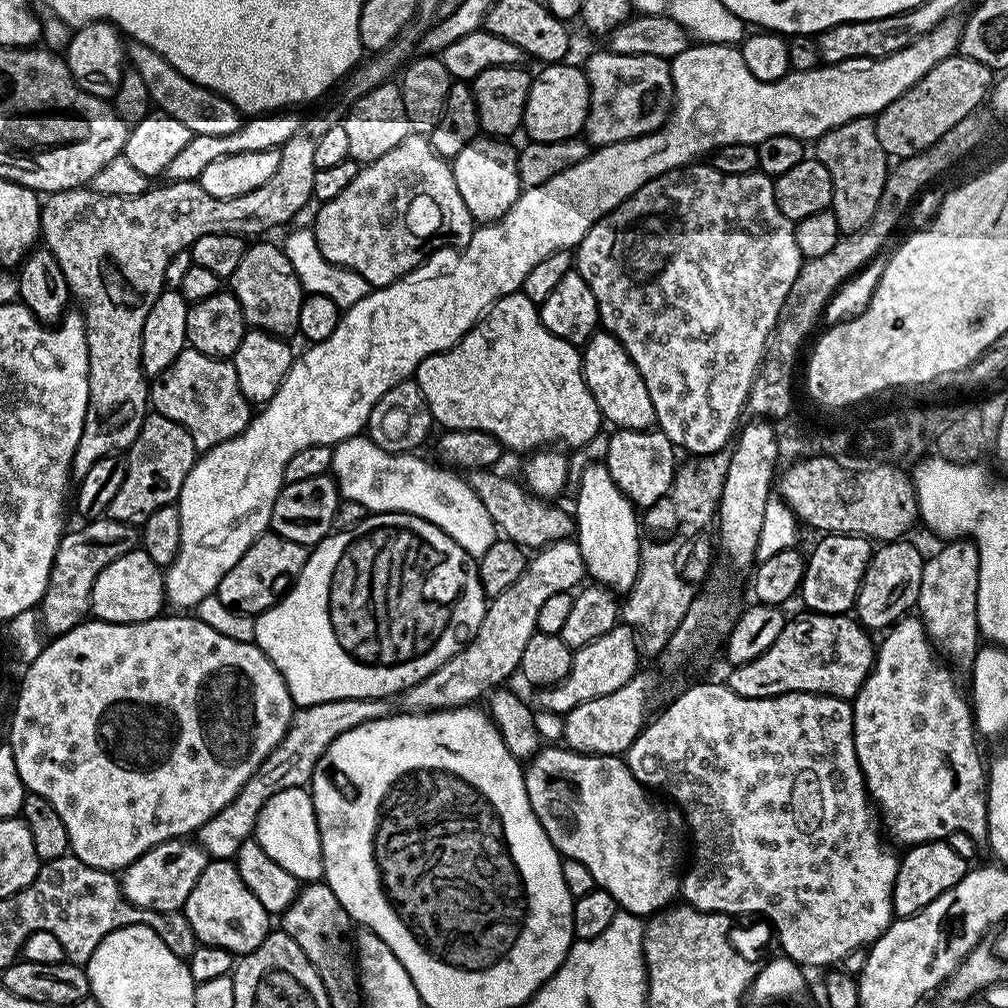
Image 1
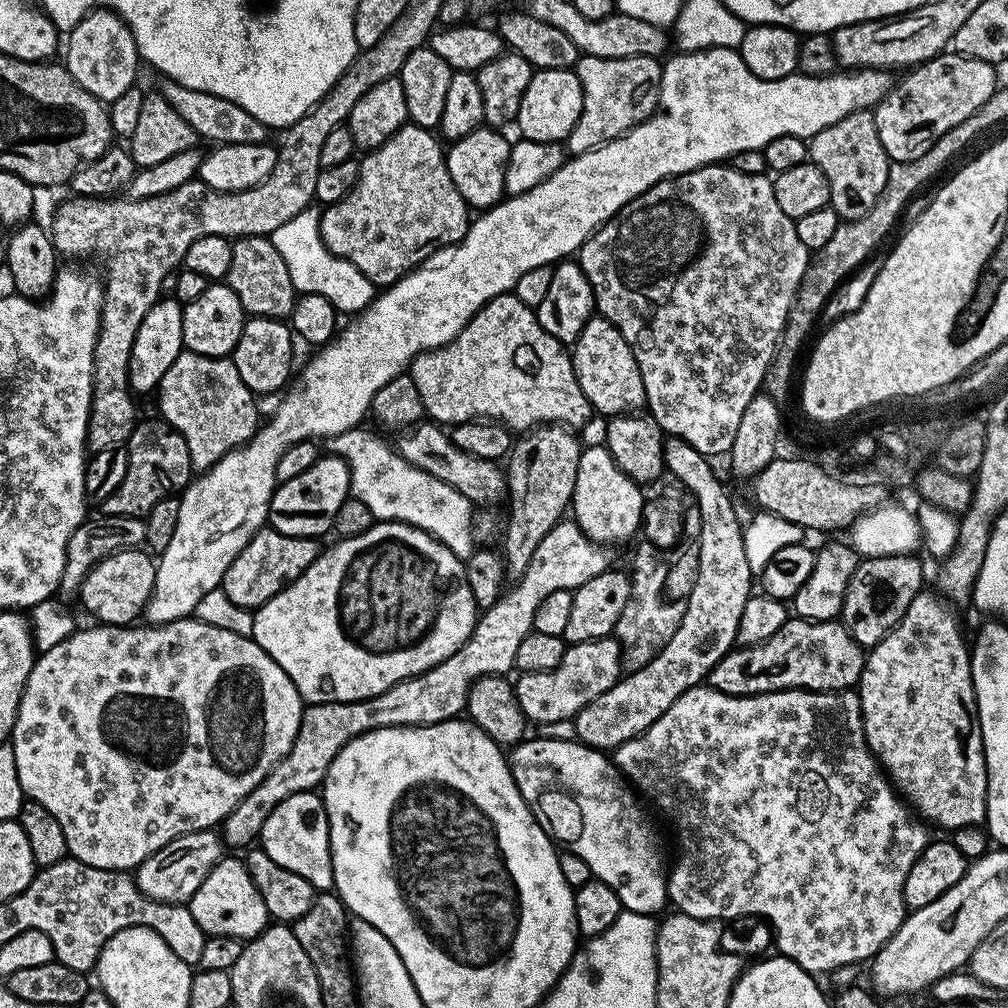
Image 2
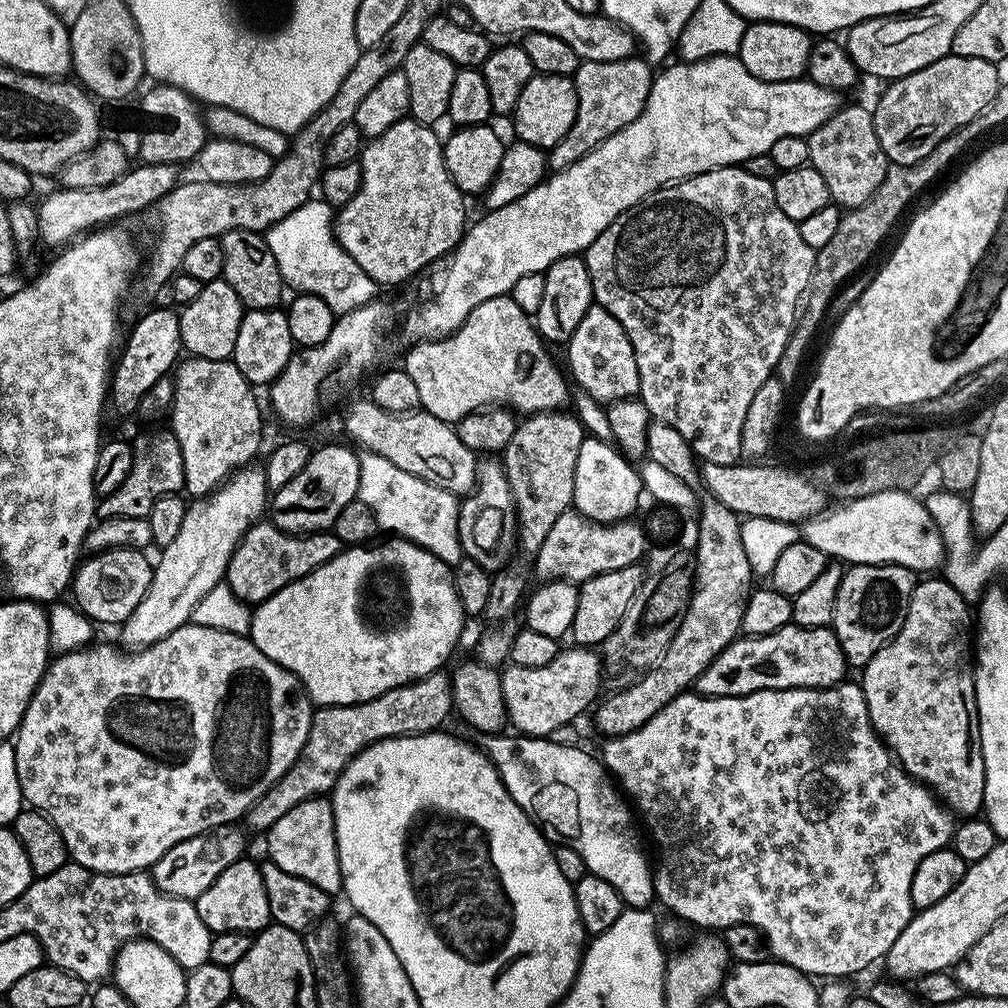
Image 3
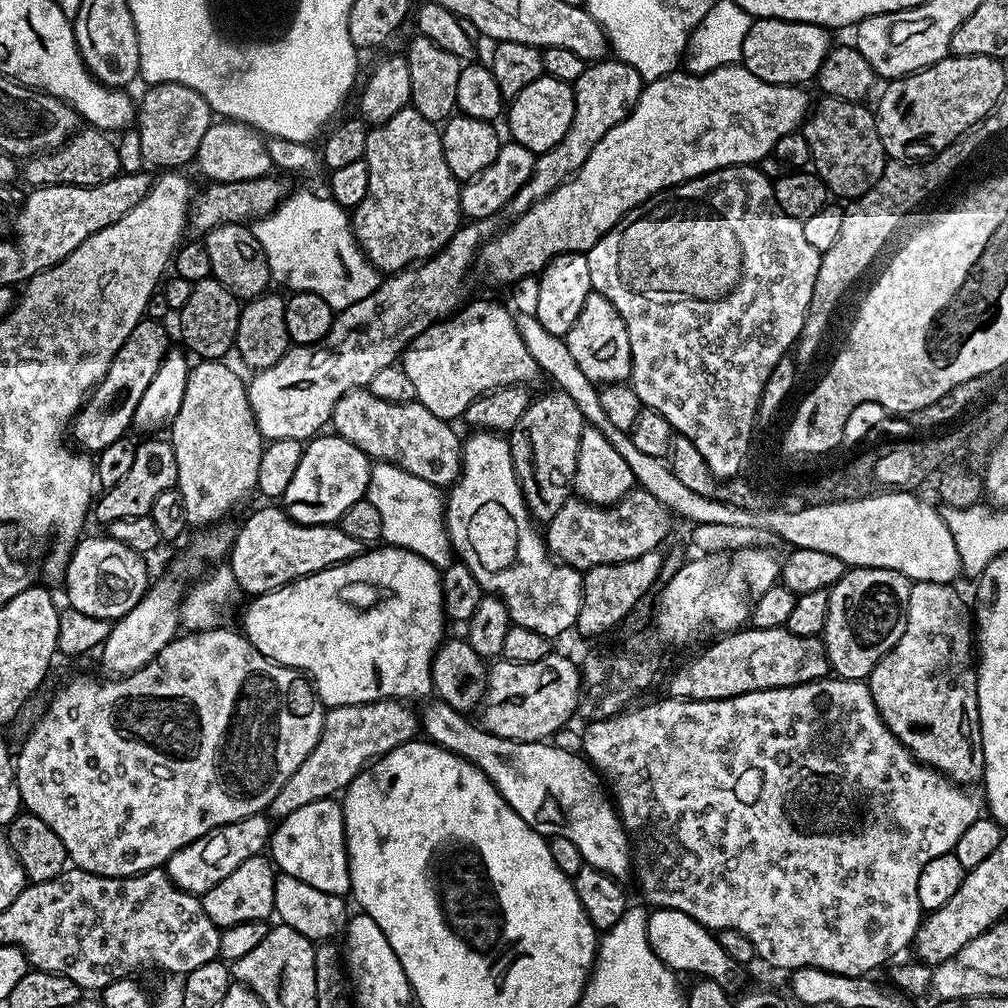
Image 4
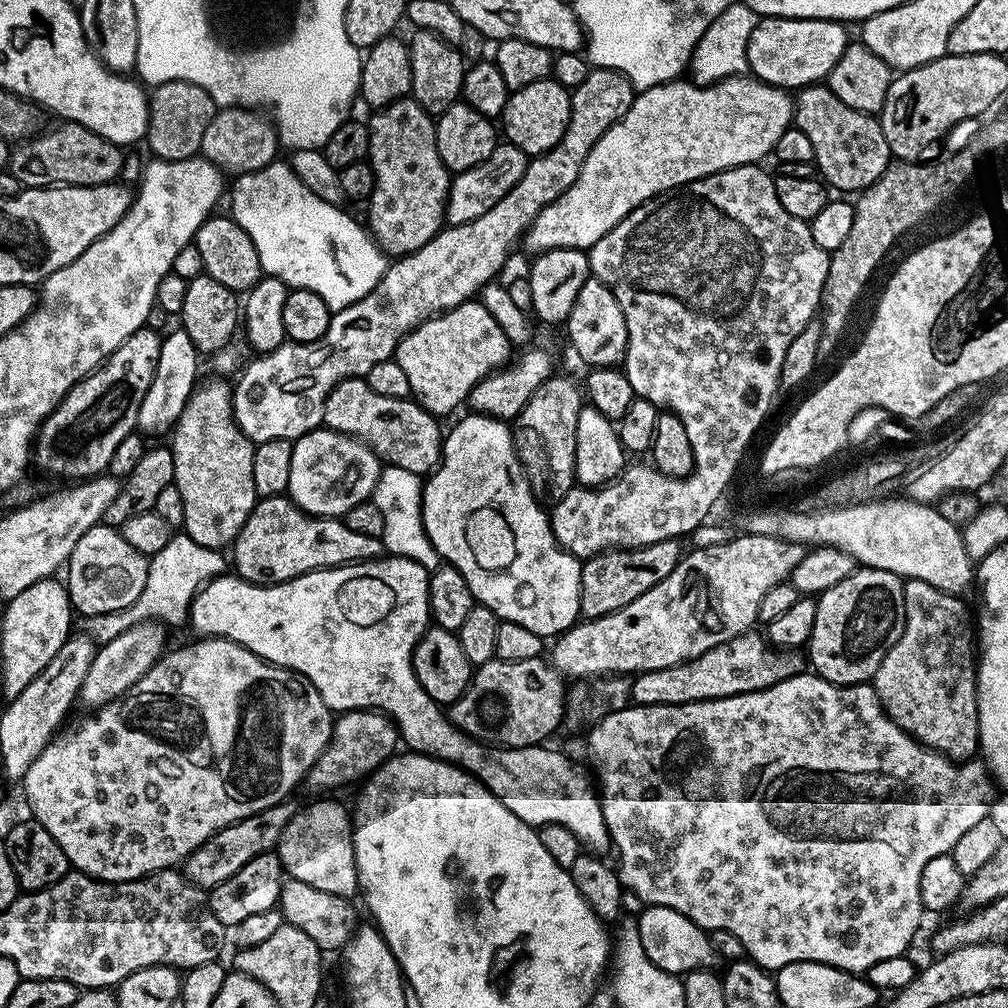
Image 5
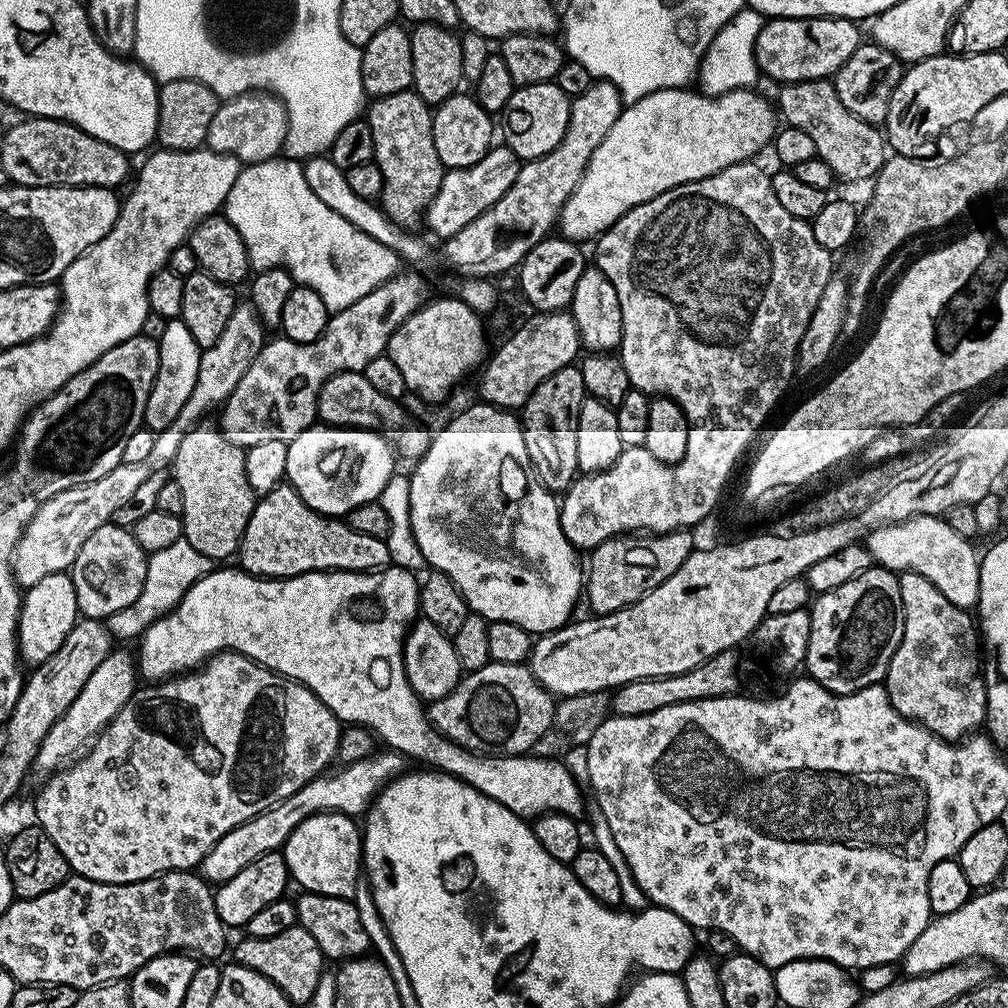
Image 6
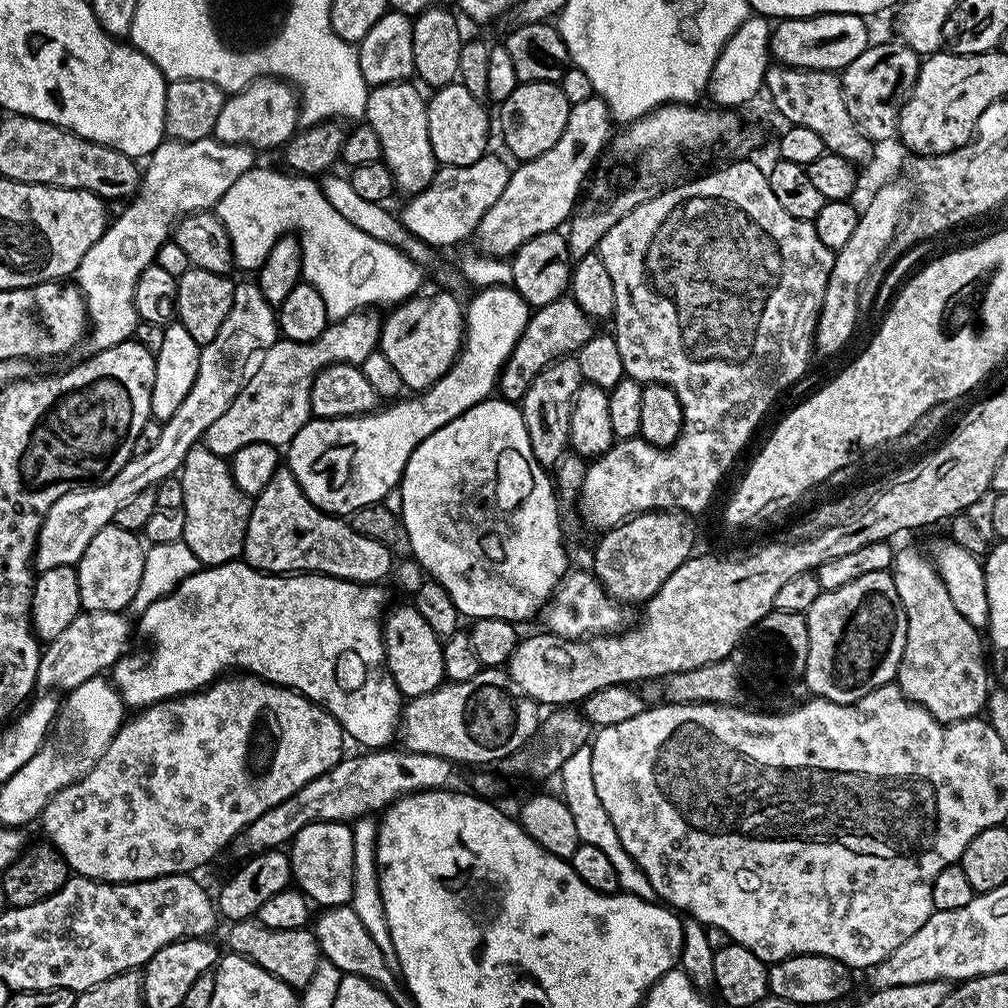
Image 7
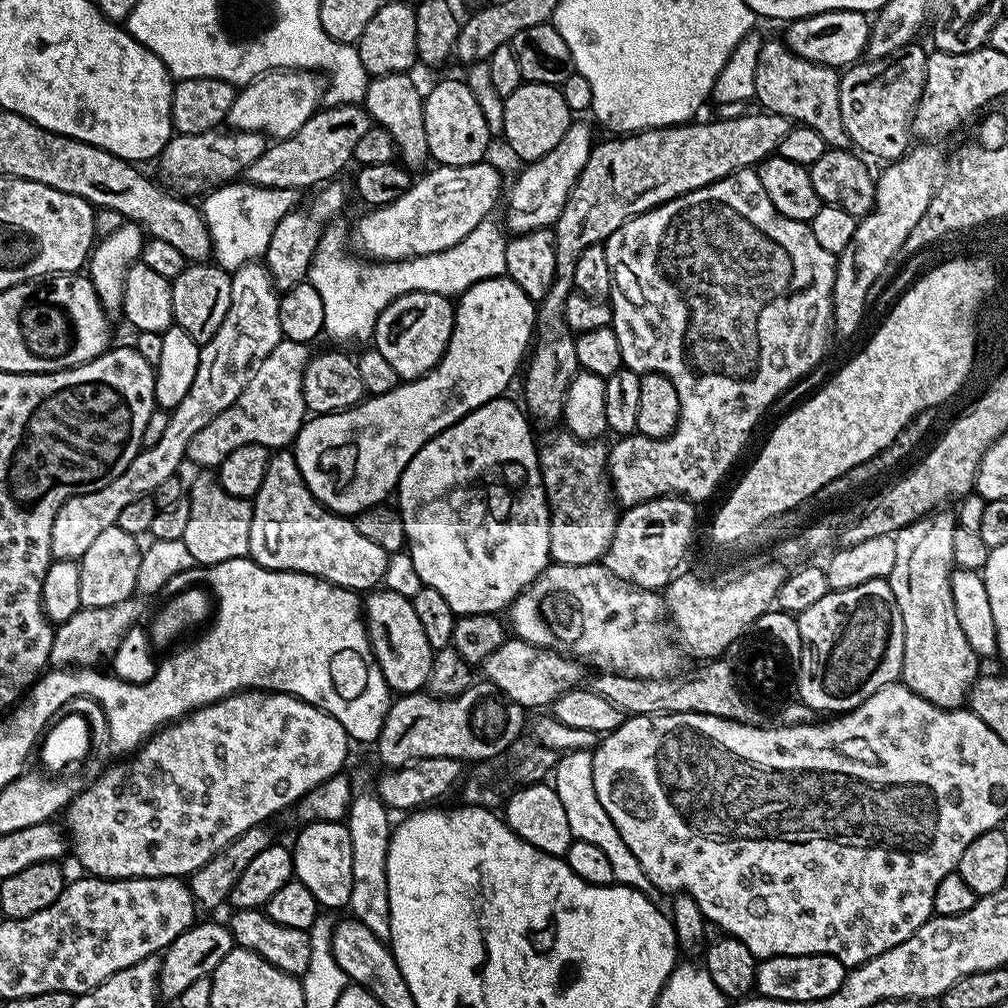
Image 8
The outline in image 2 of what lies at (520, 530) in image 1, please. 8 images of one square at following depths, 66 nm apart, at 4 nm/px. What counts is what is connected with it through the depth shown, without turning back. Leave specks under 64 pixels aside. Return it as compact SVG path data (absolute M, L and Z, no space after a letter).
M421 422L407 429L401 436L404 437L398 443L398 451L402 458L406 458L406 462L446 482L446 486L454 486L454 490L472 501L473 505L496 504L500 499L505 499L508 491L505 469L497 461L478 458L474 454L466 454L466 450L458 450L451 435L439 423Z

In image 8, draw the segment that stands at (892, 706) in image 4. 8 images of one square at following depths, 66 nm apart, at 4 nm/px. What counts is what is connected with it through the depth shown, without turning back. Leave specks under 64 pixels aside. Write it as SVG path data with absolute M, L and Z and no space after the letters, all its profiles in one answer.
M937 510L898 530L894 534L896 538L894 570L890 570L887 578L890 590L894 590L894 598L898 602L904 627L900 680L907 688L914 690L914 694L926 698L926 702L947 709L961 707L967 701L968 692L974 686L974 682L982 674L982 668L980 668L982 657L976 653L974 646L970 646L970 642L966 642L966 634L962 634L958 614L954 614L952 555L956 527L958 527L958 520L955 520L948 510Z

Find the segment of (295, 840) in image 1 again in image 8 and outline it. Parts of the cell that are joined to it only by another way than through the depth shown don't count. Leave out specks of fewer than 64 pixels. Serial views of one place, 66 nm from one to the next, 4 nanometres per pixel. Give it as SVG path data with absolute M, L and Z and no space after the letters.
M318 820L308 822L296 836L296 845L291 845L292 870L295 879L307 886L310 894L319 902L321 909L349 907L351 898L351 871L353 855L351 854L348 825L335 820Z

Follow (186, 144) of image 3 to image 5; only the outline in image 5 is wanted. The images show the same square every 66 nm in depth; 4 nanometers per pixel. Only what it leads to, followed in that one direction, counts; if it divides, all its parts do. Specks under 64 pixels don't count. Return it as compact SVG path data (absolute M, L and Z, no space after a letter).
M171 80L155 85L148 98L148 134L146 145L152 151L151 155L158 160L185 160L197 155L202 146L202 138L206 134L206 126L216 116L218 109L210 98L208 91L202 86L194 86L194 82Z

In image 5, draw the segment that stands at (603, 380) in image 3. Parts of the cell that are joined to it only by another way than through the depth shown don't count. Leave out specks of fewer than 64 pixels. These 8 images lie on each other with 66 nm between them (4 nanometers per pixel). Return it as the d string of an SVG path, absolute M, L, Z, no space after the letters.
M589 278L578 290L578 298L574 298L574 310L570 310L566 321L568 340L572 348L588 363L589 369L615 368L627 353L626 318L622 306L618 306L618 298L600 280Z

